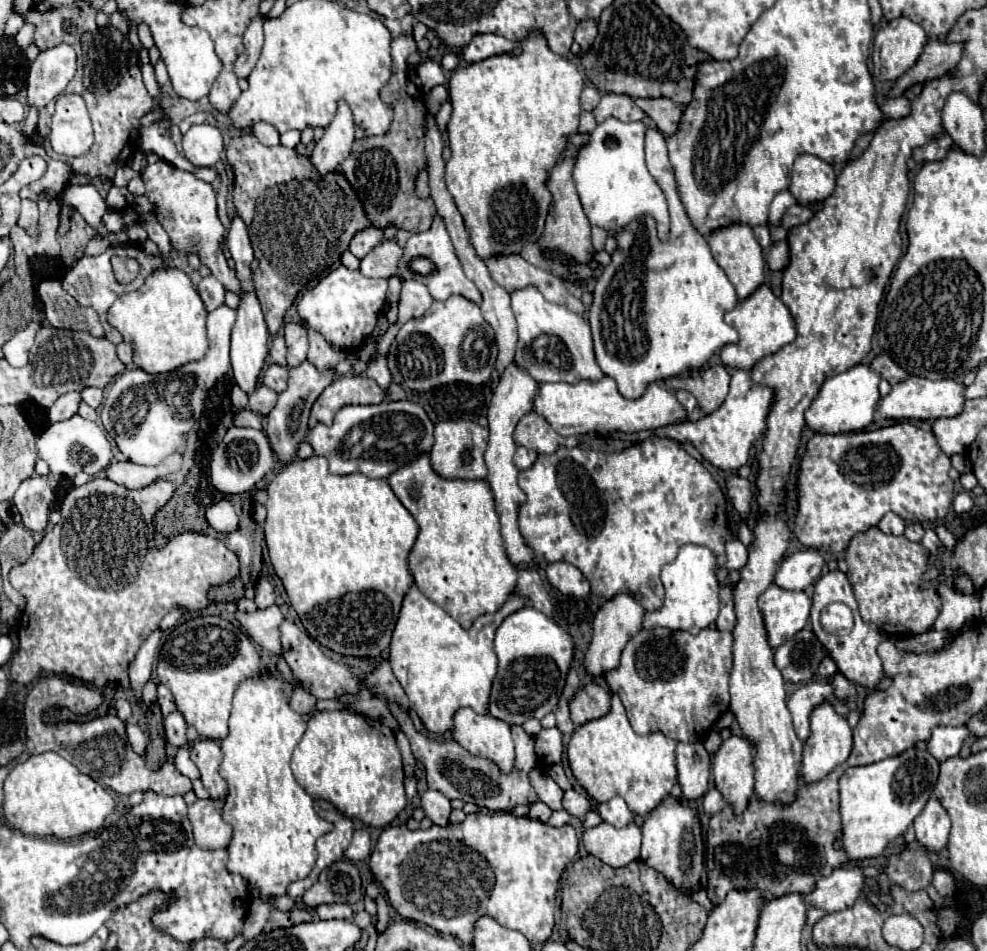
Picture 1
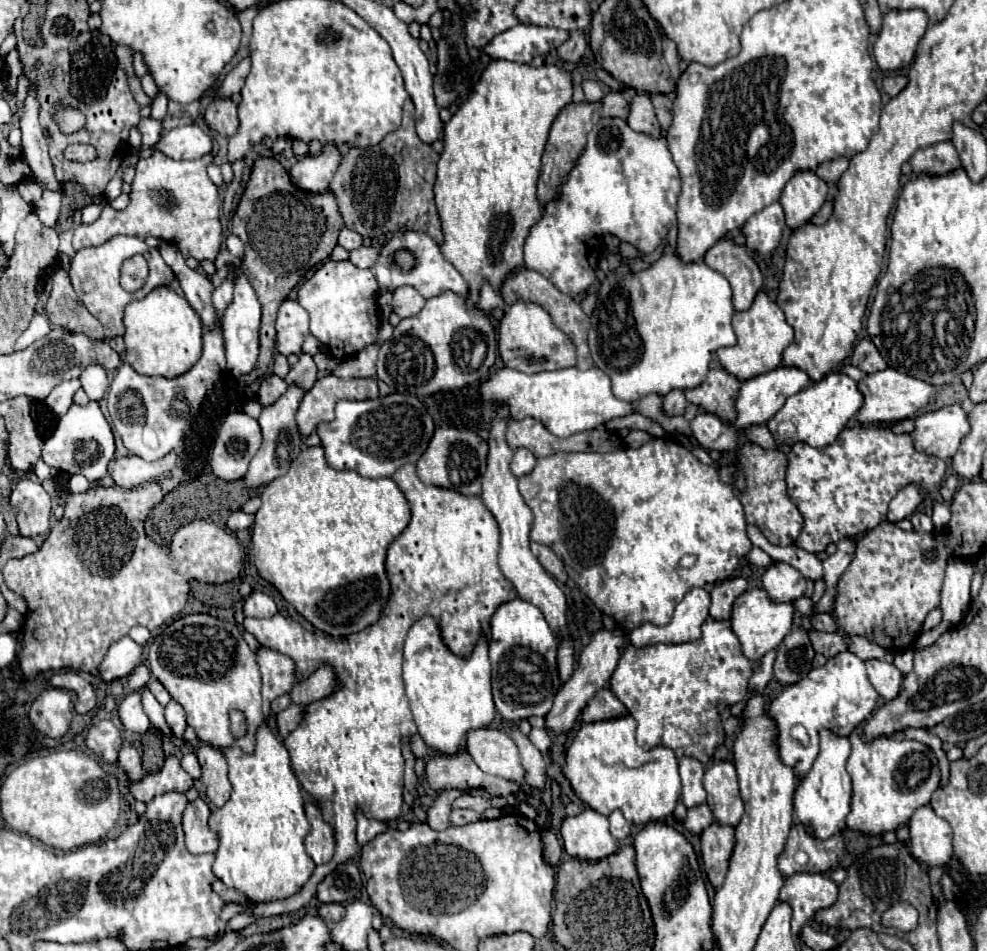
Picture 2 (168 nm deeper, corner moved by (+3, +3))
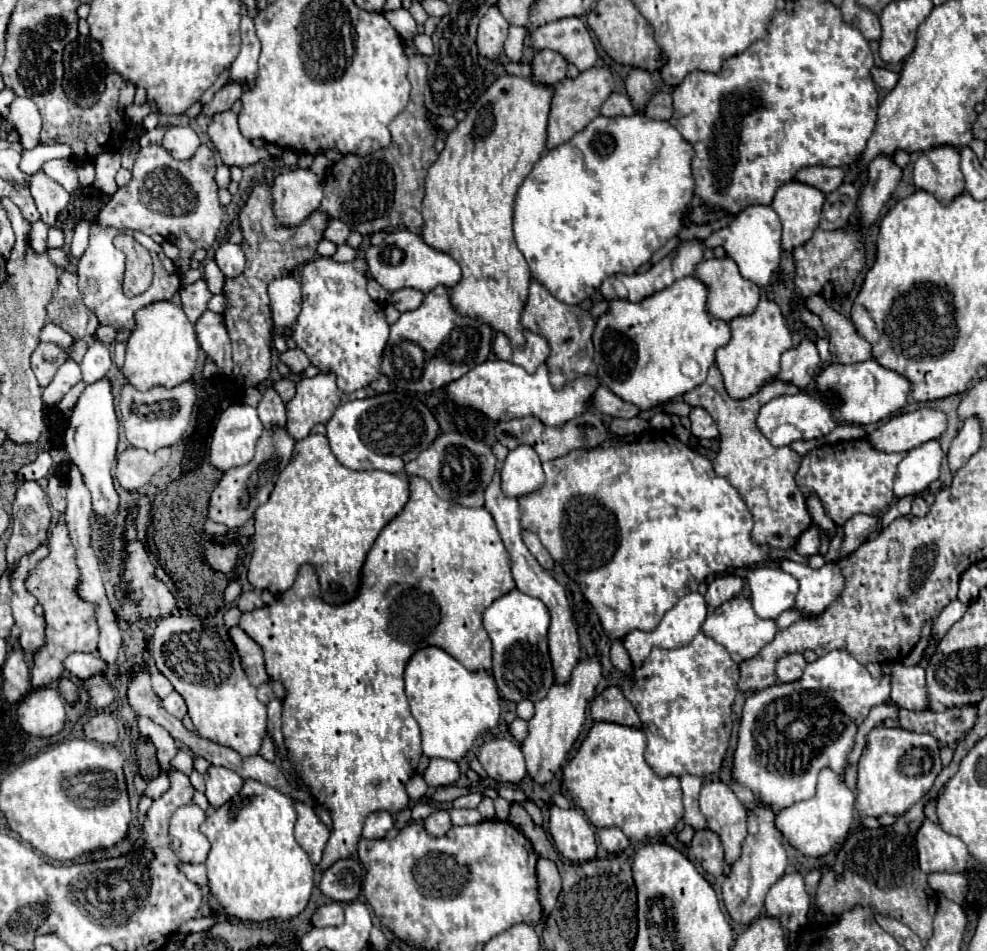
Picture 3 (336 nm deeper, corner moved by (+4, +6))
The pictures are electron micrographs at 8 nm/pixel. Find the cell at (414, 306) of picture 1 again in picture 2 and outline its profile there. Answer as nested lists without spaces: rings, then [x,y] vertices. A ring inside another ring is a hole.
[[[399,287],[397,291],[393,291],[391,305],[393,305],[393,311],[403,319],[403,317],[417,315],[423,309],[425,299],[413,287]]]

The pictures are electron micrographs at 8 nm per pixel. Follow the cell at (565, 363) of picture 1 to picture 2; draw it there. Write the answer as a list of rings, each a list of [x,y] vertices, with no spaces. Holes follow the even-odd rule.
[[[513,303],[505,309],[499,325],[499,355],[507,367],[529,375],[575,365],[573,343],[553,325],[549,313],[535,303]]]

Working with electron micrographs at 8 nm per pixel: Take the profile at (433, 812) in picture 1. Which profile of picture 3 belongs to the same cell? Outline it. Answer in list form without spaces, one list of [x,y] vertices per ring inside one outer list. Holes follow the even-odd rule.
[[[444,810],[434,812],[434,814],[430,814],[430,816],[424,820],[424,828],[426,828],[428,834],[432,834],[432,836],[444,836],[450,826],[452,826],[452,824],[450,824],[450,816],[448,816],[448,812],[444,812]]]

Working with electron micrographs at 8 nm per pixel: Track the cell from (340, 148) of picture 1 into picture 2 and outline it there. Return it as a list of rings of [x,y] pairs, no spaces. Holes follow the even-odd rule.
[[[325,145],[319,157],[299,157],[299,161],[289,169],[289,177],[297,189],[309,193],[321,193],[329,189],[329,183],[341,163],[339,149],[335,145]]]

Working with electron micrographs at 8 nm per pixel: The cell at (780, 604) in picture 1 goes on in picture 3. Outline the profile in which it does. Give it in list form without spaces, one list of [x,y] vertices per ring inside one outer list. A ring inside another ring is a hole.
[[[738,596],[738,598],[732,598],[730,602],[722,604],[720,608],[712,610],[704,622],[702,632],[712,636],[718,644],[722,644],[730,652],[732,660],[744,662],[744,660],[750,660],[752,656],[756,656],[766,644],[770,644],[774,640],[778,626],[776,626],[776,620],[772,620],[772,618],[760,618],[752,608],[750,598]]]

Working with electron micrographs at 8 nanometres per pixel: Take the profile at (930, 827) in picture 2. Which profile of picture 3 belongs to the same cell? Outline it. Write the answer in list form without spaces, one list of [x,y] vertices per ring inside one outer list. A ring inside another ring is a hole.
[[[924,818],[922,826],[918,828],[916,848],[920,870],[926,874],[966,870],[966,862],[970,856],[966,844],[960,838],[944,832],[930,818]]]

